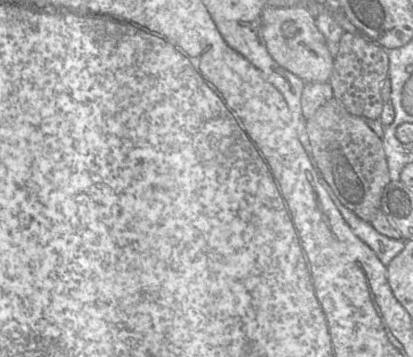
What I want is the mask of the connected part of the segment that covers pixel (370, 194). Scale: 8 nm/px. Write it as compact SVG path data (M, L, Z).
M334 97L307 120L307 133L324 180L342 205L371 223L381 210L383 192L391 181L382 139L364 118L350 114Z

